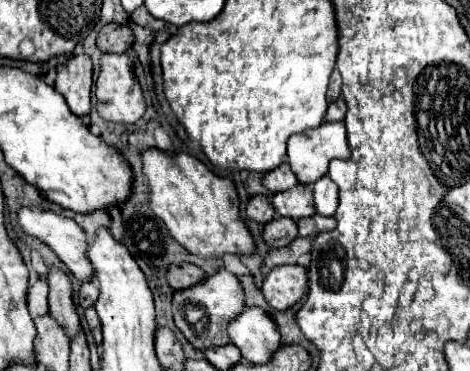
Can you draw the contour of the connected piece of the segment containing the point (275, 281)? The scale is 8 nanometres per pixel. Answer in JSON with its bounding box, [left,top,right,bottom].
[262,266,308,310]

